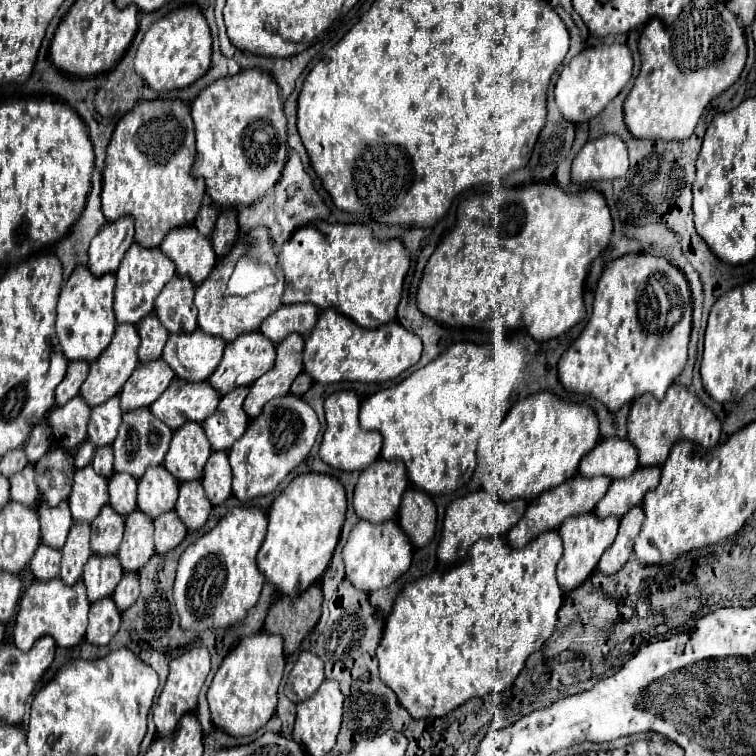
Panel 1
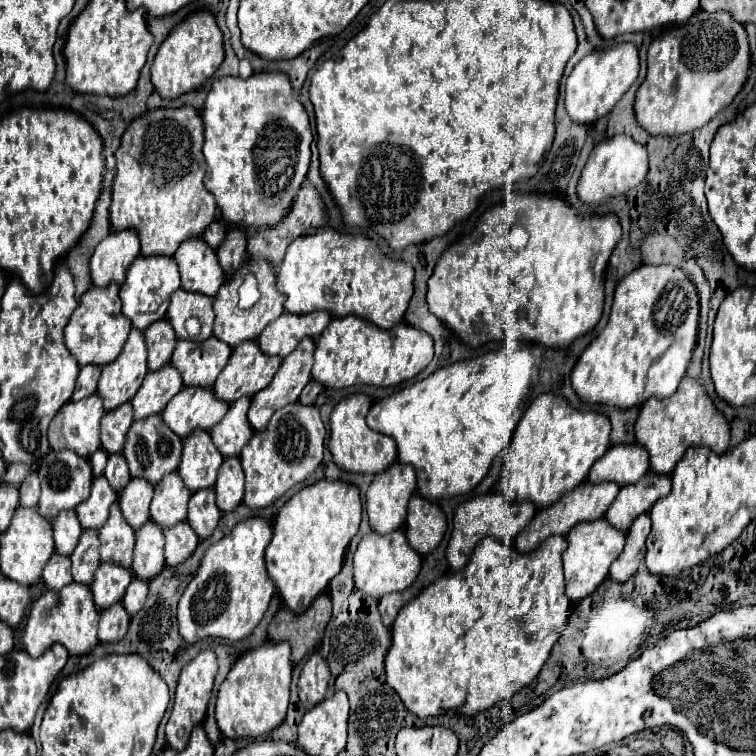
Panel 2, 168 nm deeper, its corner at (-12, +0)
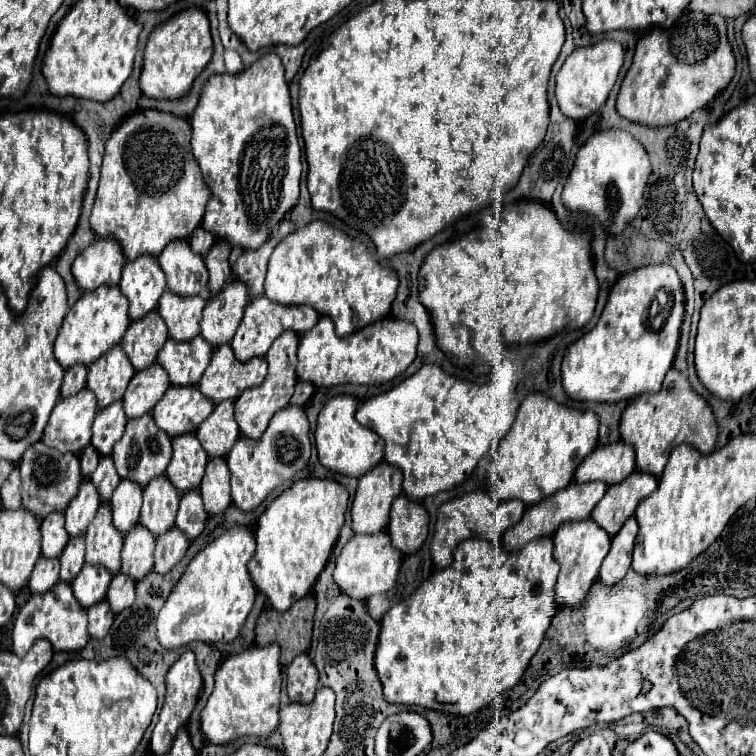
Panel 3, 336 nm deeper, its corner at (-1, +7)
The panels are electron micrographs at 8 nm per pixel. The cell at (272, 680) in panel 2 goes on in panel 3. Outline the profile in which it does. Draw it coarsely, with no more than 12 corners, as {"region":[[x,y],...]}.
{"region":[[279,645],[227,657],[201,711],[209,743],[279,725]]}

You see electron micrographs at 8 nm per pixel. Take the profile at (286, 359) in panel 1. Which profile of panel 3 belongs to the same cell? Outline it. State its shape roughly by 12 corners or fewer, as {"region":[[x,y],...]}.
{"region":[[283,331],[265,359],[259,387],[235,401],[235,419],[259,439],[289,405],[299,337]]}

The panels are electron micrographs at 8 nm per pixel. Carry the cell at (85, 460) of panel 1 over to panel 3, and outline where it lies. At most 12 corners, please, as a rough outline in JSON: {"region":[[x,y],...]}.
{"region":[[85,447],[81,455],[83,477],[95,471],[99,463],[97,449]]}

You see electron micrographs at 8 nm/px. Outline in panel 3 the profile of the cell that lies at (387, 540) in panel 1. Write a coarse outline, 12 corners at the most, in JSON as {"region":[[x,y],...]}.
{"region":[[385,531],[353,535],[333,579],[365,601],[393,589],[401,551]]}

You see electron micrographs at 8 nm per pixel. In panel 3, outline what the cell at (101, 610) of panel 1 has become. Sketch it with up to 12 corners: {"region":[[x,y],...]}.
{"region":[[103,599],[87,609],[89,635],[103,639],[113,615]]}

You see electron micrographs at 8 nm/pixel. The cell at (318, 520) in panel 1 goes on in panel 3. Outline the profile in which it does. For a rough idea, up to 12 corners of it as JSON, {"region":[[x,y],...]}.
{"region":[[301,479],[263,511],[247,567],[273,609],[311,593],[349,493]]}

